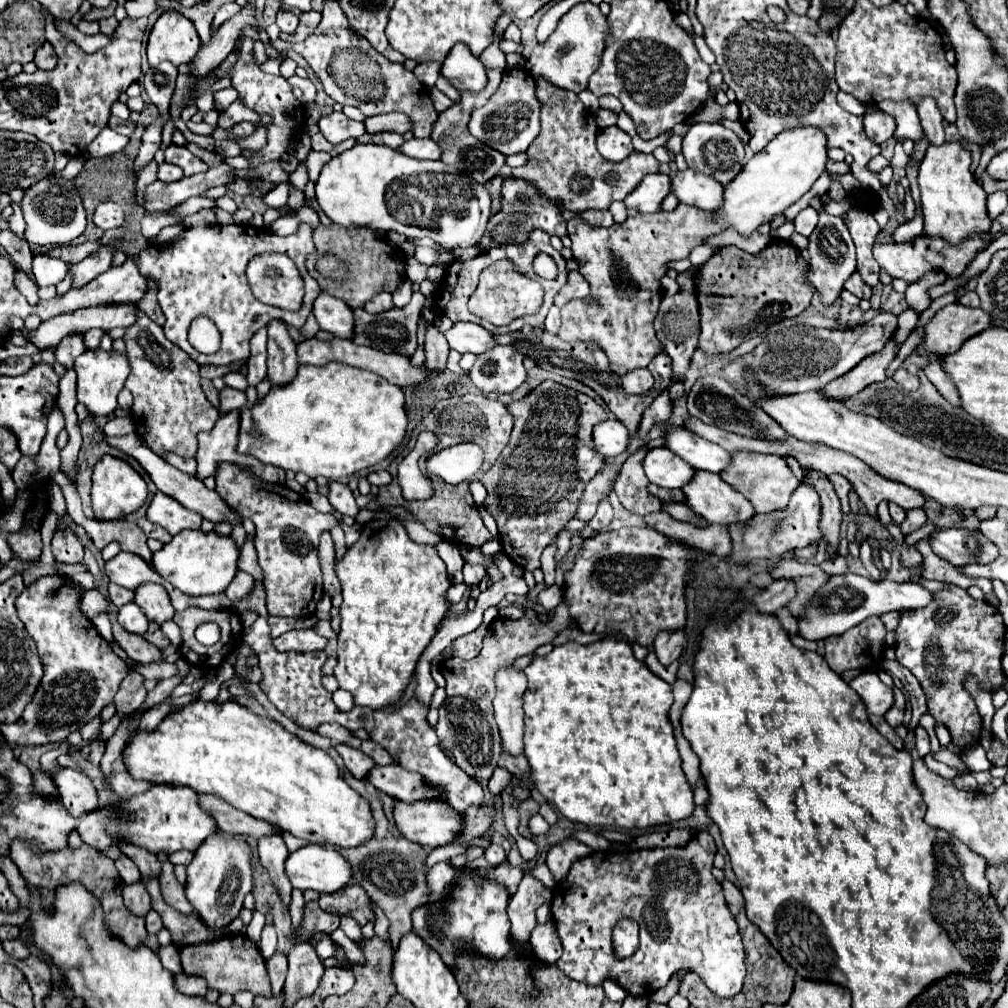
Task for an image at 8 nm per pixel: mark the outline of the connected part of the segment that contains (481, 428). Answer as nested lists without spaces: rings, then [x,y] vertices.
[[[461,395],[461,397],[449,397],[435,405],[435,409],[417,425],[415,435],[421,431],[433,431],[439,437],[437,451],[445,447],[453,447],[459,443],[479,443],[479,447],[485,451],[483,467],[479,469],[481,475],[491,467],[491,463],[501,455],[503,447],[509,441],[513,427],[513,419],[505,405],[497,399],[489,399],[485,395]]]

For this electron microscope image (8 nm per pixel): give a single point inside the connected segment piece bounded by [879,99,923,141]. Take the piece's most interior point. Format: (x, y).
(905, 114)

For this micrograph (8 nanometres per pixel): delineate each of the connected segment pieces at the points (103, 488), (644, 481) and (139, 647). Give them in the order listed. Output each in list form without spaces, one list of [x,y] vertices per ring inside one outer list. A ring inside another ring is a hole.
[[[105,455],[93,469],[93,491],[91,491],[91,501],[93,501],[93,513],[95,519],[99,521],[115,521],[123,519],[129,513],[137,511],[147,499],[147,485],[143,477],[125,461]]]
[[[643,447],[623,463],[621,473],[619,473],[615,487],[613,487],[621,505],[627,511],[641,515],[641,517],[647,513],[661,511],[661,501],[647,491],[649,479],[645,477],[645,471],[643,471],[645,453],[647,453],[647,449]]]
[[[113,621],[113,639],[119,643],[119,647],[123,647],[127,651],[127,655],[139,663],[151,663],[151,661],[159,661],[161,651],[157,647],[153,647],[151,643],[145,643],[145,639],[141,635],[129,633],[125,631],[117,621]]]

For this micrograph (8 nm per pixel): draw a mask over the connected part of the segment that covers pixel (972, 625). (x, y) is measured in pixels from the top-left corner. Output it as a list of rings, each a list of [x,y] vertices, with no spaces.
[[[949,585],[947,589],[935,591],[933,601],[927,607],[901,611],[901,619],[895,629],[895,657],[903,667],[907,667],[917,677],[923,691],[927,693],[929,713],[937,721],[947,723],[953,741],[961,749],[979,741],[979,731],[981,731],[981,717],[975,707],[975,701],[963,687],[965,675],[987,675],[989,691],[1003,687],[1005,683],[1005,673],[1001,667],[1003,647],[1005,647],[1005,623],[1001,613],[991,603],[973,599],[965,589],[957,585]]]

